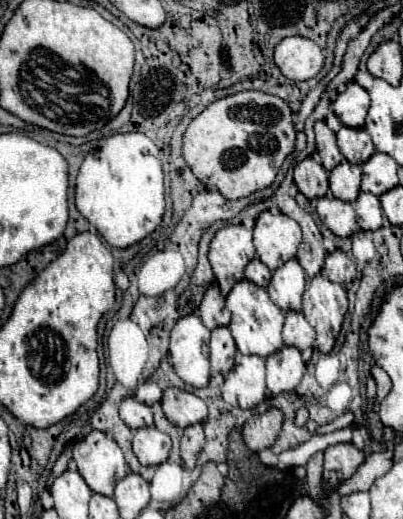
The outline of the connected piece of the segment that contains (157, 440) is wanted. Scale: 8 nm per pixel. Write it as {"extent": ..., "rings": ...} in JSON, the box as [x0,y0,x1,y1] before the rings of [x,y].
{"extent":[133,427,171,465],"rings":[[[143,427],[133,433],[133,453],[143,465],[159,465],[167,461],[171,451],[169,435],[157,427]]]}

